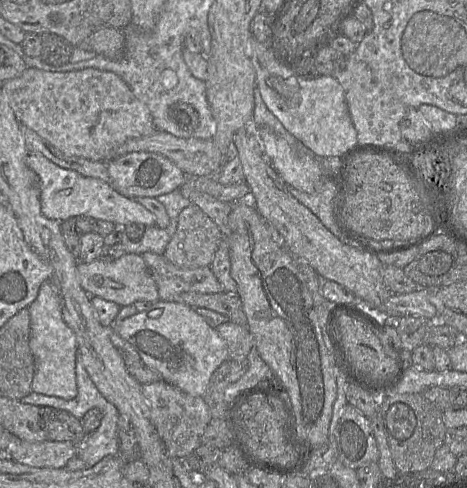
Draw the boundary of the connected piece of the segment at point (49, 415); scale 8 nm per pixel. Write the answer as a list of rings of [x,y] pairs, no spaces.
[[[40,407],[40,413],[49,440],[78,444],[87,437],[81,420],[69,412],[53,407]]]

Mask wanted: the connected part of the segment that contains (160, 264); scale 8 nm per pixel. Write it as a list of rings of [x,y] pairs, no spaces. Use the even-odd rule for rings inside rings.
[[[145,252],[141,256],[156,282],[159,299],[162,301],[180,302],[180,294],[184,292],[224,293],[210,267],[178,267],[163,254],[153,252]]]

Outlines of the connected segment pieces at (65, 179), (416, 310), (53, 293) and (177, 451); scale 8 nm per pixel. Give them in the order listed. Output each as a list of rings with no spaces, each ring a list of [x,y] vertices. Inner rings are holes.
[[[29,152],[26,163],[38,177],[41,212],[46,218],[61,222],[74,216],[88,216],[110,221],[115,225],[125,226],[130,223],[140,223],[146,227],[156,225],[155,216],[150,211],[134,199],[119,194],[109,183],[62,168],[38,152]]]
[[[417,289],[406,294],[392,294],[382,304],[382,316],[418,316],[438,320],[435,306],[429,301],[430,289]]]
[[[51,281],[41,284],[37,298],[28,306],[30,312],[29,346],[34,358],[34,376],[31,390],[47,396],[65,400],[77,396],[76,353],[77,340],[73,330],[62,316],[61,299],[57,288]]]
[[[162,380],[143,384],[142,394],[149,404],[151,422],[167,452],[173,457],[187,458],[201,444],[201,435],[212,418],[203,398],[187,394]]]

